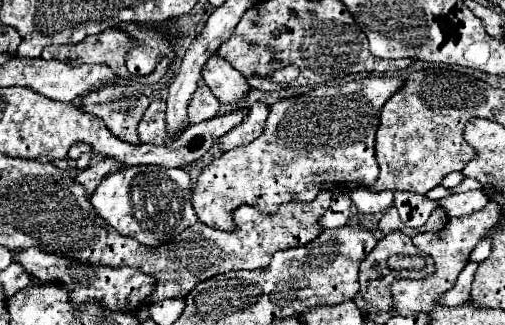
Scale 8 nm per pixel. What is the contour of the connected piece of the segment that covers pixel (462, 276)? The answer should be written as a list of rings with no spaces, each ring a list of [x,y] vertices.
[[[467,263],[467,267],[459,273],[459,279],[455,283],[453,289],[449,289],[445,295],[441,295],[441,299],[437,299],[439,305],[443,307],[459,307],[465,301],[469,301],[469,291],[471,291],[471,281],[475,275],[479,263]]]

